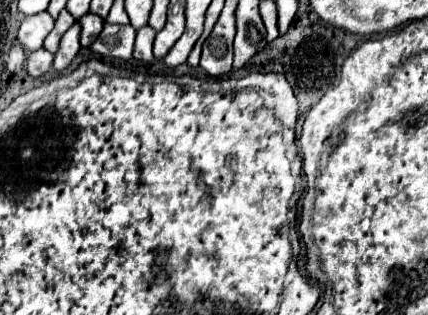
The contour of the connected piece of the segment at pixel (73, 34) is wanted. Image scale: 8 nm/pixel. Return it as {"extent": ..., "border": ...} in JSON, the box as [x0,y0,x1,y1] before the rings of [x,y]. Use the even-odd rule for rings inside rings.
{"extent":[54,23,80,71],"border":[[[74,23],[70,31],[66,31],[66,35],[62,37],[60,49],[54,55],[54,69],[62,71],[64,67],[68,67],[78,51],[80,51],[80,23]]]}

